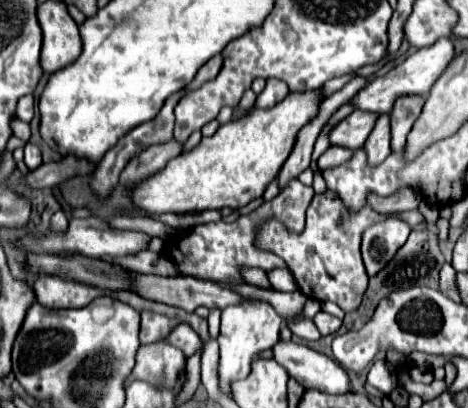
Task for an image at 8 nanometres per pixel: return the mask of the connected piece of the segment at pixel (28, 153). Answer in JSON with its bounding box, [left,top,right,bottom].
[25,144,41,170]

